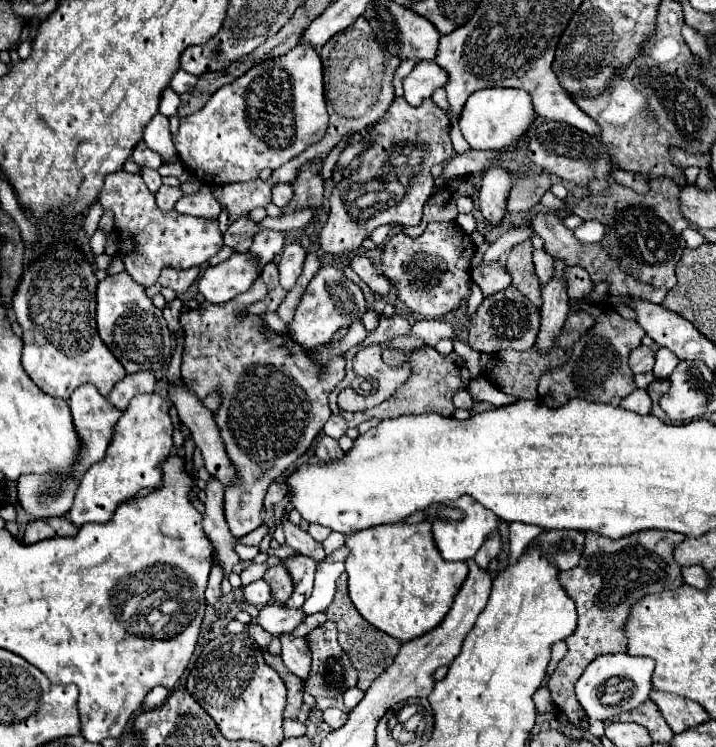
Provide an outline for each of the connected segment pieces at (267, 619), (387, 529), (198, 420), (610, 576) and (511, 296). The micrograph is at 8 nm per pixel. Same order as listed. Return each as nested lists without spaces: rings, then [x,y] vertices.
[[[268,604],[260,610],[258,624],[270,632],[270,634],[282,634],[282,632],[292,632],[304,622],[306,614],[302,608],[288,608],[284,604]]]
[[[394,524],[394,526],[372,526],[370,530],[354,532],[346,538],[346,548],[350,550],[346,558],[346,574],[348,574],[348,594],[354,602],[356,610],[378,630],[398,638],[400,642],[408,642],[418,638],[422,632],[430,632],[432,626],[446,616],[452,606],[454,594],[462,586],[468,574],[466,562],[448,562],[440,556],[440,550],[432,536],[432,524]]]
[[[184,386],[170,388],[168,396],[176,404],[182,424],[190,428],[192,440],[202,450],[206,470],[210,474],[218,474],[218,480],[228,486],[234,480],[234,468],[226,456],[224,442],[220,438],[212,412],[206,410],[202,402],[194,398],[194,394],[190,394],[190,390]]]
[[[640,530],[620,540],[612,540],[594,532],[584,534],[586,540],[580,564],[574,570],[558,574],[562,588],[576,602],[578,626],[574,634],[564,640],[568,652],[552,672],[548,688],[552,692],[552,700],[568,716],[568,720],[588,730],[588,718],[576,698],[574,684],[592,658],[608,652],[626,652],[628,638],[624,634],[624,626],[630,618],[630,608],[640,598],[682,586],[680,566],[674,562],[672,550],[674,544],[684,540],[684,536],[668,530]]]
[[[508,286],[498,294],[484,298],[482,306],[478,308],[470,330],[468,330],[468,346],[476,352],[498,352],[498,350],[528,350],[534,346],[536,336],[540,330],[540,312],[538,308],[516,288]]]

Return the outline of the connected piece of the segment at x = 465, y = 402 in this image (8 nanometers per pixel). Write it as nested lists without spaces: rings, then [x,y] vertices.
[[[456,390],[454,392],[454,406],[456,408],[464,408],[464,410],[470,410],[472,408],[472,396],[468,394],[468,390]]]

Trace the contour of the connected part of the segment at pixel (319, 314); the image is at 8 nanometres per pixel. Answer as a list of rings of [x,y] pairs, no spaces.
[[[326,264],[320,266],[316,276],[310,280],[306,292],[302,294],[294,320],[288,326],[288,334],[294,336],[294,340],[298,340],[302,346],[316,348],[328,344],[338,328],[350,326],[354,320],[362,320],[364,312],[366,312],[366,302],[362,290],[352,280],[348,280],[338,268]]]

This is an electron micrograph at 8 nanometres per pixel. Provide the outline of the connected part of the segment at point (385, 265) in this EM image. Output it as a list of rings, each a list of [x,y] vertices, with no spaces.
[[[432,222],[418,238],[396,234],[382,252],[382,272],[392,282],[398,298],[424,318],[442,318],[458,308],[470,294],[470,262],[476,246],[456,222]]]

